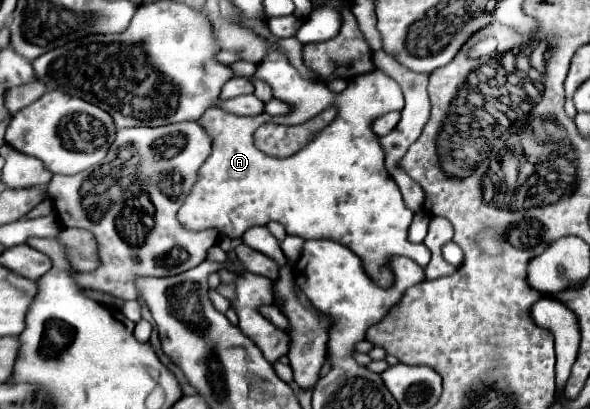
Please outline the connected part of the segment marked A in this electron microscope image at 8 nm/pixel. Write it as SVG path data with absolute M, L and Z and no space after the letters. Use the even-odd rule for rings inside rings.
M271 51L259 65L257 65L257 79L267 81L273 89L273 97L287 101L291 105L291 113L285 117L273 117L267 113L255 115L255 117L237 117L233 113L221 111L221 109L207 109L201 119L197 121L205 133L211 137L213 153L205 159L205 163L199 167L197 173L197 185L193 185L189 197L185 199L183 207L179 209L179 221L191 229L191 231L203 231L203 229L217 229L219 233L235 239L241 237L247 229L255 225L267 225L269 221L279 221L289 235L299 235L303 239L333 239L349 247L353 253L365 261L365 271L377 283L379 287L391 287L393 285L393 273L389 269L389 263L393 257L409 257L417 261L421 267L427 267L431 261L431 251L425 245L413 245L407 239L407 229L411 225L413 213L403 205L401 193L397 183L393 183L391 175L385 171L385 151L379 143L379 135L371 129L373 121L389 111L401 111L403 109L403 93L395 79L385 75L383 71L375 69L373 73L359 75L351 79L345 91L333 93L327 89L325 83L313 83L303 79L295 67L285 59L285 55ZM327 107L337 107L337 117L297 155L277 159L269 157L263 151L259 151L253 145L253 133L263 123L279 123L279 125L299 125L309 121L311 117L319 115Z

